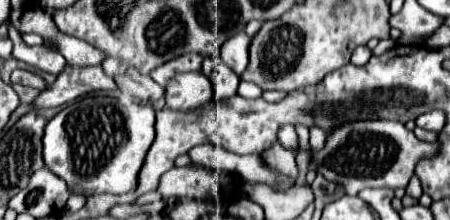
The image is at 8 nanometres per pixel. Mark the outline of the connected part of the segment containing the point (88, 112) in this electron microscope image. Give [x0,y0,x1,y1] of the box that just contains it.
[44,95,156,197]

